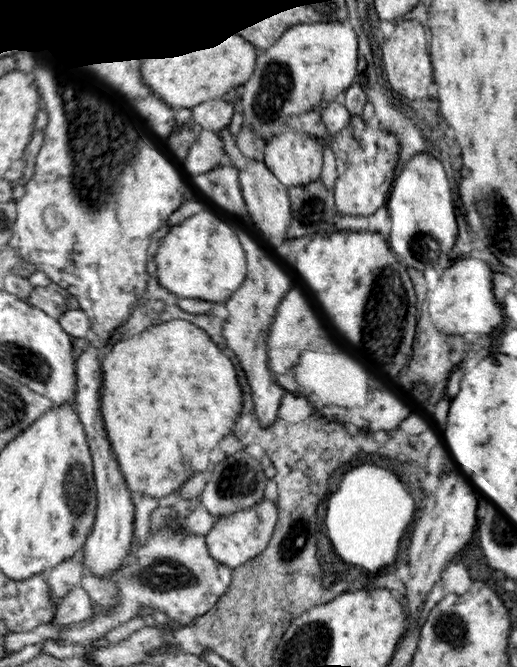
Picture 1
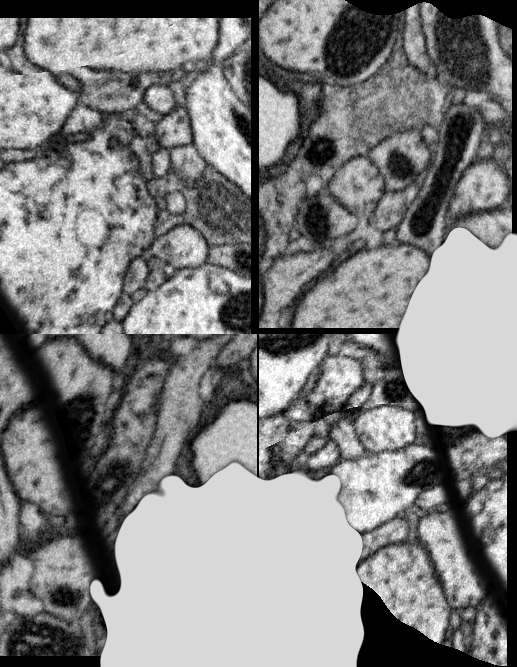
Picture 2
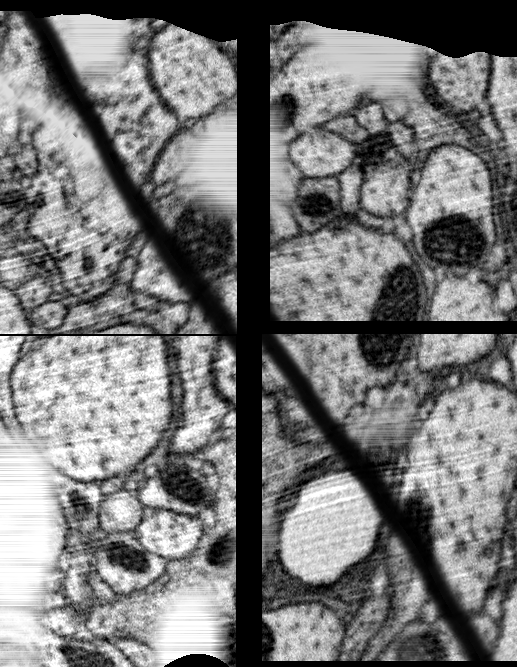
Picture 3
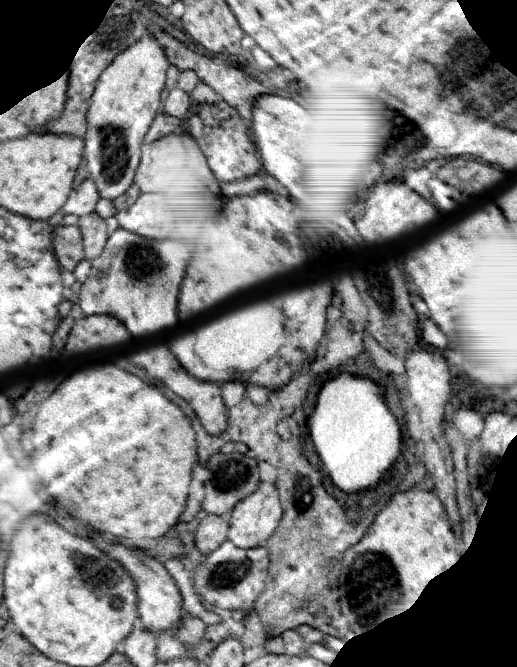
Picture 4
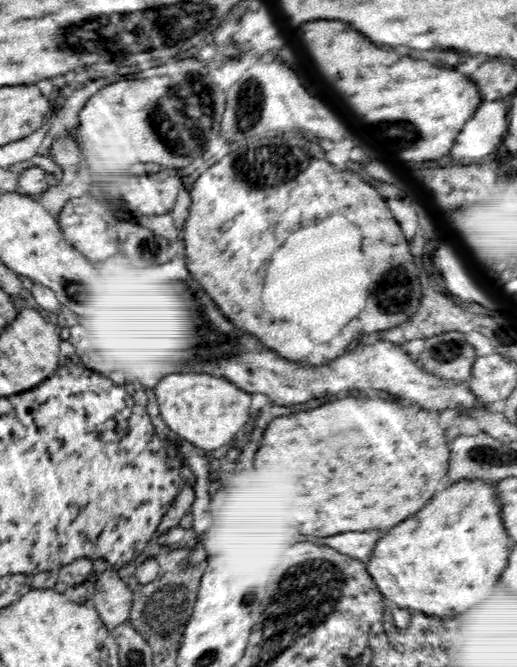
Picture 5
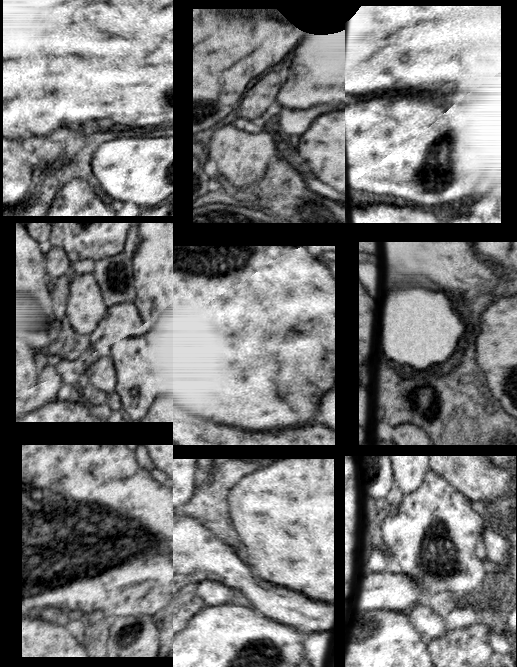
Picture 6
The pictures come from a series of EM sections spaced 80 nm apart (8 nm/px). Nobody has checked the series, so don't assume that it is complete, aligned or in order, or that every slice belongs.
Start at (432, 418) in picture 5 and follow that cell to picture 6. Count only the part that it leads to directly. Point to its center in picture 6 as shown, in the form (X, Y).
(316, 528)

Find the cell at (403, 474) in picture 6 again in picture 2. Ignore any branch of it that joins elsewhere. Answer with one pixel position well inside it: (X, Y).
(355, 182)

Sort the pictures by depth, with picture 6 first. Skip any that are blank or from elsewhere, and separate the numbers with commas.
6, 1, 4, 3, 2, 5

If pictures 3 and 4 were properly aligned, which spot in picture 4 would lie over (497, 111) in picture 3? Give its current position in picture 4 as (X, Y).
(263, 46)

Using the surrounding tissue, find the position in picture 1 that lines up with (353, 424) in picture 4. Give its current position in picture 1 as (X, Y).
(367, 519)

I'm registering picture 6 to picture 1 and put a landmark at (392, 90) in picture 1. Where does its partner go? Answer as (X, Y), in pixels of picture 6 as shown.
(27, 199)

